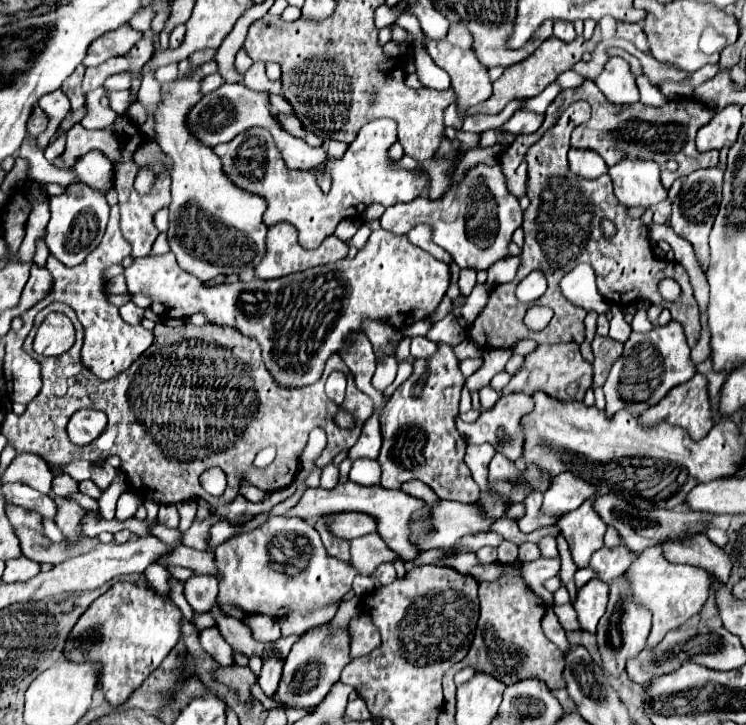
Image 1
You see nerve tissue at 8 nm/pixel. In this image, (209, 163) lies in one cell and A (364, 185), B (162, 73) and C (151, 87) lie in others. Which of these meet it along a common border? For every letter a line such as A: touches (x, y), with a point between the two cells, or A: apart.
A: touches (241, 187)
B: touches (171, 81)
C: touches (158, 99)

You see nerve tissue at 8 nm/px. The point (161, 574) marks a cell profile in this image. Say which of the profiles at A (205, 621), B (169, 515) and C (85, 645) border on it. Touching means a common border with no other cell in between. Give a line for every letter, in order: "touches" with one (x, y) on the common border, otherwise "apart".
A: apart
B: apart
C: touches (158, 594)

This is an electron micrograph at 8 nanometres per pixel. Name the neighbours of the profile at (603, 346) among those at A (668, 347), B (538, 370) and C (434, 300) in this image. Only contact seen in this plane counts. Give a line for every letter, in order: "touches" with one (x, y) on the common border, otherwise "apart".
A: touches (613, 363)
B: touches (592, 375)
C: apart

